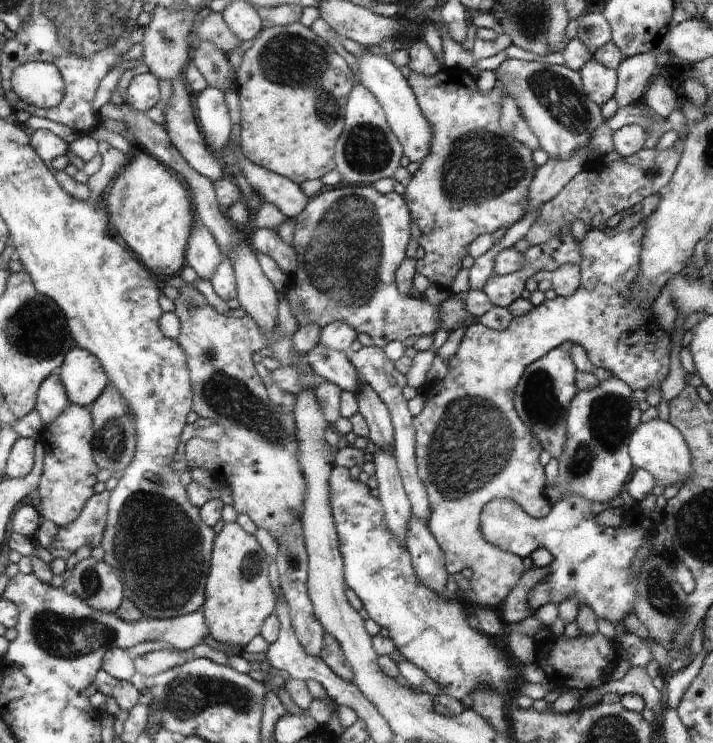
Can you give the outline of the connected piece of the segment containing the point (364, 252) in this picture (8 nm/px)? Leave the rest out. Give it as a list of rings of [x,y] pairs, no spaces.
[[[341,183],[311,198],[295,220],[295,235],[291,245],[297,252],[298,264],[294,274],[288,275],[284,295],[298,327],[306,324],[324,327],[336,320],[346,322],[356,332],[368,334],[373,344],[381,349],[392,340],[403,343],[410,336],[434,335],[440,329],[439,306],[430,304],[427,298],[420,300],[400,292],[396,284],[396,271],[402,266],[403,260],[408,260],[408,244],[412,244],[412,228],[416,228],[406,195],[396,191],[384,194],[373,186]]]

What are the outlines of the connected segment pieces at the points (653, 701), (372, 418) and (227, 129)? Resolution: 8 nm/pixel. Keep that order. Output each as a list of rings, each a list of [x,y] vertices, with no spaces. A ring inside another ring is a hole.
[[[634,666],[630,667],[623,679],[610,679],[599,688],[590,689],[589,691],[596,691],[602,696],[608,692],[616,692],[616,694],[638,693],[644,699],[645,706],[654,711],[654,708],[658,708],[658,704],[663,703],[664,691],[658,691],[652,680],[646,672],[646,668]]]
[[[363,379],[355,395],[359,412],[369,426],[367,438],[380,450],[386,450],[386,452],[392,454],[394,450],[394,431],[390,412],[388,412],[385,402]]]
[[[206,87],[196,97],[196,112],[199,112],[200,128],[212,146],[212,152],[220,154],[229,141],[232,124],[224,94],[214,87]]]

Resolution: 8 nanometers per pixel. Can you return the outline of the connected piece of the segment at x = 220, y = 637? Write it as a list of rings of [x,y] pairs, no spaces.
[[[236,521],[224,524],[216,535],[216,552],[212,552],[212,580],[208,580],[207,600],[200,609],[214,640],[240,648],[260,634],[262,622],[276,608],[268,566],[270,562],[254,535],[244,532]]]

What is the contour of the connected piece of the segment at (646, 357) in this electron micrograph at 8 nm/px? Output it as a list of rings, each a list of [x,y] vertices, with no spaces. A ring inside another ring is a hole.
[[[652,194],[643,200],[640,214],[644,218],[632,230],[624,230],[612,237],[598,228],[587,230],[583,240],[578,244],[580,258],[582,258],[579,264],[581,279],[579,287],[572,296],[545,299],[542,304],[533,306],[526,316],[513,317],[510,325],[503,331],[490,329],[481,323],[472,323],[466,328],[456,354],[449,359],[448,373],[432,384],[424,408],[420,414],[413,417],[417,473],[426,489],[430,503],[428,528],[439,542],[440,548],[443,549],[448,573],[456,574],[466,568],[472,571],[471,578],[468,579],[469,587],[460,594],[469,601],[470,605],[500,608],[507,596],[511,594],[515,584],[526,574],[522,557],[504,551],[484,540],[482,512],[488,502],[496,498],[514,500],[526,514],[538,519],[554,510],[550,502],[544,498],[546,476],[544,476],[544,468],[538,462],[538,456],[542,452],[540,441],[515,411],[515,388],[523,376],[523,371],[526,371],[535,360],[547,355],[563,342],[572,342],[584,348],[595,368],[610,370],[613,376],[624,381],[632,392],[648,390],[651,386],[660,386],[667,379],[668,356],[672,348],[670,338],[668,338],[670,334],[658,323],[654,306],[638,304],[632,295],[632,286],[636,278],[640,276],[640,251],[644,248],[646,220],[660,206],[660,198],[662,198],[660,194]],[[650,322],[656,328],[656,332],[664,332],[662,350],[652,350],[652,344],[656,344],[658,336],[650,332],[652,330]],[[624,334],[628,338],[624,344],[620,344],[620,338]]]

